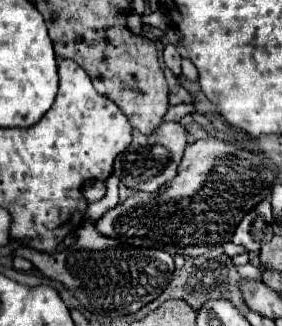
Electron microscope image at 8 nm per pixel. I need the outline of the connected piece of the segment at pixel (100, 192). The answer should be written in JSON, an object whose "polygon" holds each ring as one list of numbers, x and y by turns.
{"polygon":[[93,181,91,185,85,183,85,187,83,187,83,195,85,195,85,199,87,199,89,203,99,201,99,199,105,195,105,183,103,183,103,181]]}

